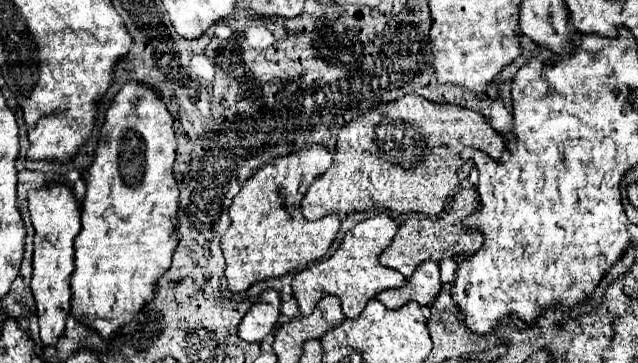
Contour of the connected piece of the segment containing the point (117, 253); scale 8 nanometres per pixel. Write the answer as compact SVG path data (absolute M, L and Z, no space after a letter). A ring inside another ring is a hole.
M135 80L125 82L109 104L105 122L99 130L97 150L85 180L87 194L81 206L83 228L75 238L75 270L71 274L71 314L83 324L95 328L103 338L111 338L119 326L129 322L133 314L137 314L153 298L157 280L171 266L171 258L179 242L179 188L173 178L175 146L173 116L169 114L163 98L155 92L155 88L147 88L147 84L135 84Z

